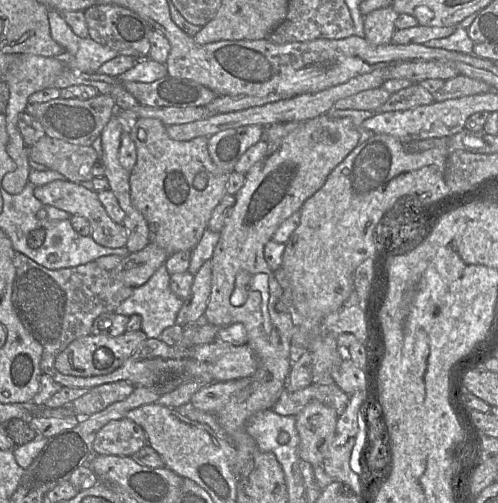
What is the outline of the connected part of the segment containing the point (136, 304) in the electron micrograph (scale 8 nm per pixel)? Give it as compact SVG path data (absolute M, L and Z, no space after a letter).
M164 263L146 284L134 288L131 296L124 300L114 311L128 317L134 314L140 315L142 318L140 330L146 334L147 339L159 339L164 329L176 324L176 317L184 301L178 298L170 289L170 277L171 275Z

